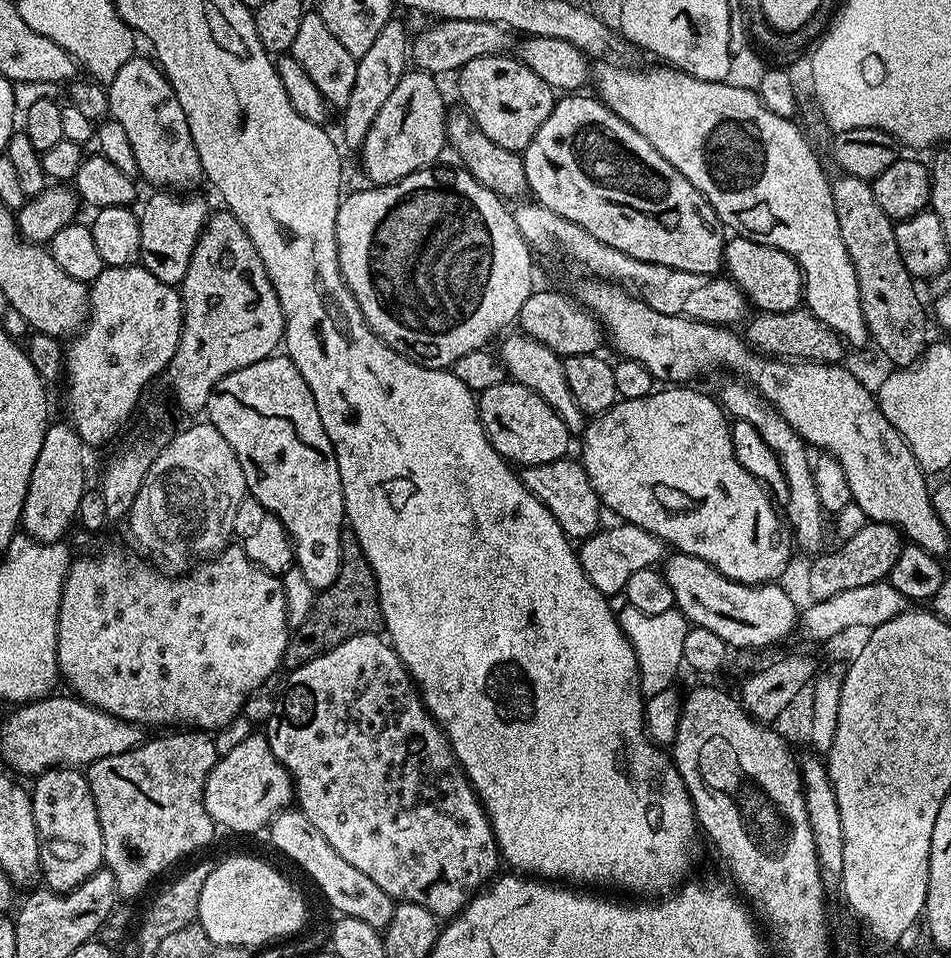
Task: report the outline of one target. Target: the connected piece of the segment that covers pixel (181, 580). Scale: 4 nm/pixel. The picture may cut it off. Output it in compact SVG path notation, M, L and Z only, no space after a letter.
M229 546L222 552L216 553L215 556L201 560L191 570L183 574L169 574L161 570L156 564L149 562L147 559L141 558L139 555L127 556L120 548L104 548L97 556L84 556L81 560L73 559L68 566L68 576L64 579L64 589L62 590L62 602L60 603L60 613L58 614L58 646L56 653L58 654L58 662L56 663L59 675L73 688L71 691L75 693L79 699L89 704L90 707L97 708L99 711L104 711L108 715L113 715L114 718L125 720L131 724L139 724L141 726L149 726L148 724L176 724L172 726L183 726L188 730L203 730L209 734L215 733L215 728L224 728L227 724L232 724L244 711L244 705L261 691L260 688L276 671L281 671L284 655L286 654L286 646L288 645L288 637L290 635L290 625L288 622L288 607L286 606L286 594L284 593L284 581L279 576L270 574L266 570L262 570L262 566L258 566L254 562L250 562L250 558L246 558L246 554L239 546Z

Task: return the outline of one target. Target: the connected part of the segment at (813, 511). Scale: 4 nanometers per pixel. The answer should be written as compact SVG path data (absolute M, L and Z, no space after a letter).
M732 378L729 384L721 386L718 403L729 417L735 418L737 416L738 419L745 420L760 435L761 442L770 451L776 452L781 466L784 467L784 480L788 483L786 520L790 525L790 531L795 543L799 547L801 544L806 551L812 552L811 554L819 553L825 547L823 544L826 513L819 504L818 493L812 477L813 461L810 456L808 460L809 449L806 447L804 440L772 409L772 405L751 384L739 378Z

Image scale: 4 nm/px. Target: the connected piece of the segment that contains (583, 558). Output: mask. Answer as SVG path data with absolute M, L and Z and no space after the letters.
M616 522L613 528L607 528L583 541L579 545L578 555L582 570L586 570L586 578L594 582L603 596L612 598L615 592L616 595L623 593L626 582L630 582L631 576L638 574L638 570L659 565L665 559L666 545L654 534L627 522Z

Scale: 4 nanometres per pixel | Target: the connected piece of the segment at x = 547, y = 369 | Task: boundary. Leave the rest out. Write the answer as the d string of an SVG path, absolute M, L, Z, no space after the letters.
M514 332L508 338L501 339L500 362L507 375L518 384L525 385L528 389L538 393L547 404L559 414L566 422L568 433L571 437L580 438L584 435L587 417L574 402L573 392L566 382L563 359L558 357L552 350L542 346L536 339L531 339L521 332Z

